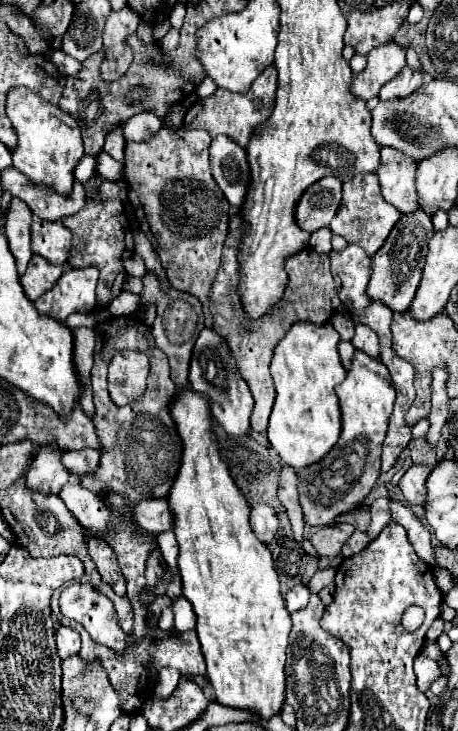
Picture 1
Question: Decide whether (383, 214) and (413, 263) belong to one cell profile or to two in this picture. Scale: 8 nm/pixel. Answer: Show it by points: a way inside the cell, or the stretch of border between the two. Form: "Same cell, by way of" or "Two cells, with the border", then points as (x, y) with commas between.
Two cells, with the border (372, 258), (385, 244), (387, 237), (391, 234), (395, 223), (401, 219), (402, 214)

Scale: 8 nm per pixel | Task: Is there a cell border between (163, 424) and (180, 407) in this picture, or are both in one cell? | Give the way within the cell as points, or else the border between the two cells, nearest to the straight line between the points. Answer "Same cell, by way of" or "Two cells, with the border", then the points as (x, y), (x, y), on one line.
Two cells, with the border (167, 498), (175, 477), (178, 475), (182, 455), (182, 439), (179, 437), (174, 419), (170, 414), (170, 402), (177, 391)

